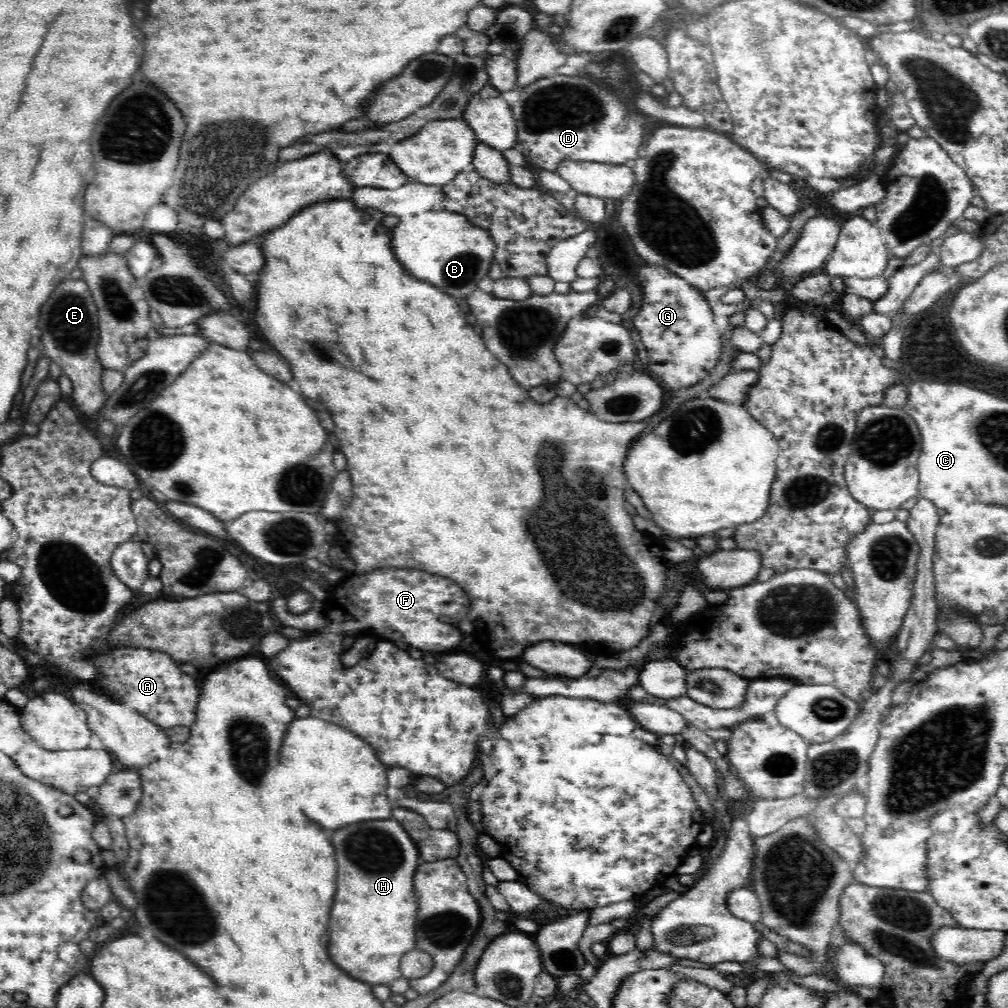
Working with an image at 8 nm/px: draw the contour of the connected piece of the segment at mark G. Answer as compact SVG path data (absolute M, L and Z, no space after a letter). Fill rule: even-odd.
M648 263L638 276L644 284L643 305L633 323L650 357L649 370L670 388L697 385L714 370L723 353L723 338L714 323L712 304L706 300L704 290L694 288L662 266Z

